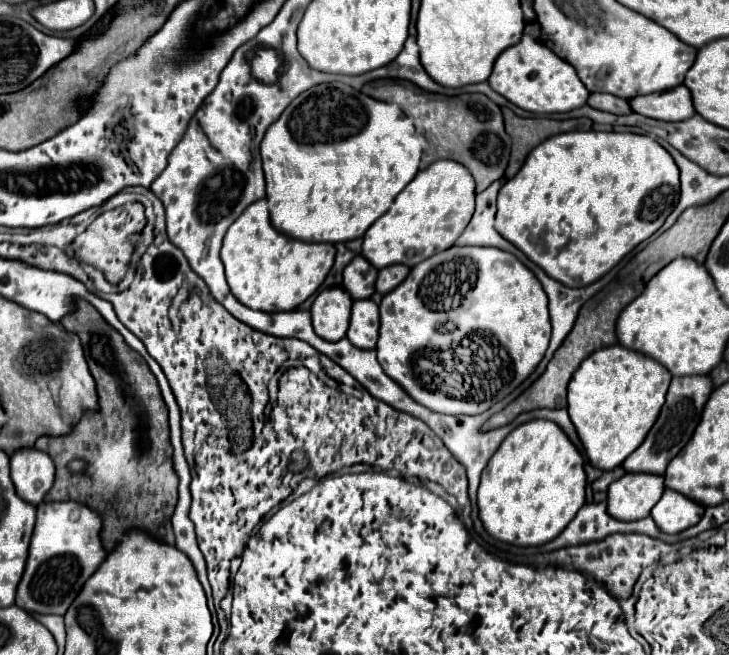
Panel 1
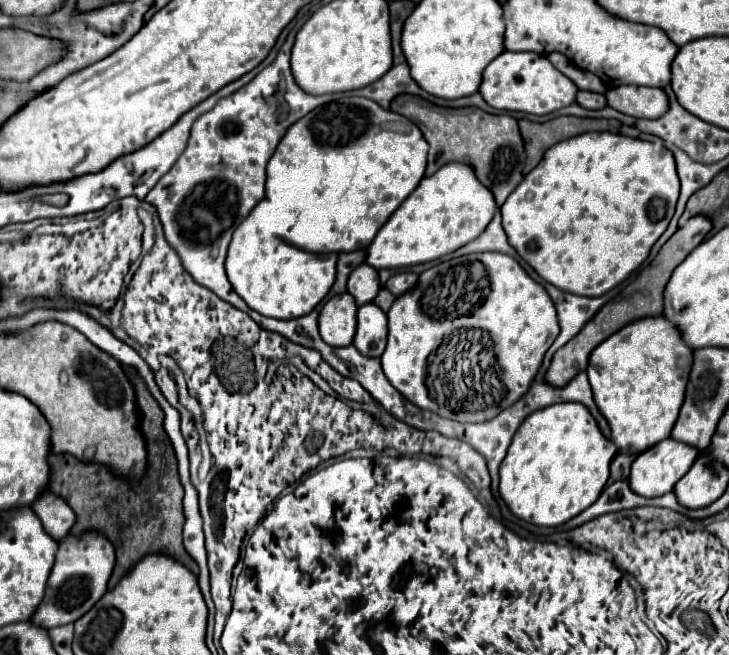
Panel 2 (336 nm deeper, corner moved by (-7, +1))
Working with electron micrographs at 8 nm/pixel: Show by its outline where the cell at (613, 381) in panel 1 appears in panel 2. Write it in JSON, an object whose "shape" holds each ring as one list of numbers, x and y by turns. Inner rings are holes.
{"shape":[[665,316,635,320,621,328,617,334,609,336,601,346,597,346,591,352,587,374,593,388,593,398,601,414,609,422,613,442,621,454,641,454,655,446,657,442,661,442,663,438,669,438,685,398,685,386,689,380,691,364,693,348,689,348,685,340,681,340,681,332,677,332,677,328,673,328,673,324,665,320]]}

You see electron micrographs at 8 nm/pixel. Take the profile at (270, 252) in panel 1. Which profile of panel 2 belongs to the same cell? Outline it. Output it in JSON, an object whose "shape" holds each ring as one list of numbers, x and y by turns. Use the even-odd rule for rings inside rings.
{"shape":[[245,220,233,232,225,268,233,290,251,310,285,320,309,314,329,294,335,282,335,264,337,254,303,252,277,236,263,234,263,230,257,228,253,230,251,220]]}

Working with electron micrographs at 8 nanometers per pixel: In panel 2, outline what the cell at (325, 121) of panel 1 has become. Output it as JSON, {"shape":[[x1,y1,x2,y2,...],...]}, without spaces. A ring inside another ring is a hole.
{"shape":[[341,96,297,120,281,138,267,164,264,198,245,218,251,220,253,230,279,236,287,244,313,254,367,248,379,228,417,188,427,166,429,144,419,128,409,118,389,112,369,98]]}

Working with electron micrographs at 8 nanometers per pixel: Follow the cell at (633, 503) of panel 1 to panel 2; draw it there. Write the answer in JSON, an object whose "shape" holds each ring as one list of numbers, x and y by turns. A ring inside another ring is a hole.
{"shape":[[673,438,661,440,661,444,655,444,653,448,641,452,641,456,635,458,635,462,631,466,631,476,629,476,631,490,641,496,647,496,647,498,655,498,665,492,671,492,673,486,689,472,691,464,695,462,697,456,699,456,699,452,689,444,681,444,679,440,673,440]]}

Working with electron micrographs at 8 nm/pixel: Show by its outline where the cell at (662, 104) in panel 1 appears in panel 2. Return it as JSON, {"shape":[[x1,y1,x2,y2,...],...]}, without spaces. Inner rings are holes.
{"shape":[[617,86,607,90,607,104,635,118,657,118,667,112,667,94,661,88]]}

